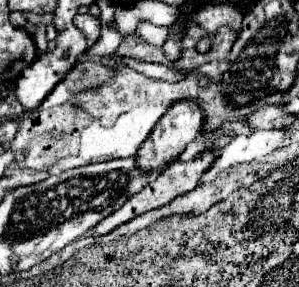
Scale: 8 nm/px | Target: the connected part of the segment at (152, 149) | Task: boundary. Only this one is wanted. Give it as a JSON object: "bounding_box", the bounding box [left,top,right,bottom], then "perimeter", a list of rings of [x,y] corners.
{"bounding_box":[135,100,203,174],"perimeter":[[[181,100],[175,102],[161,118],[159,122],[153,126],[149,138],[143,142],[143,146],[137,150],[135,154],[135,162],[141,170],[145,172],[155,172],[161,174],[173,160],[179,158],[179,154],[185,150],[185,146],[201,132],[203,128],[203,112],[195,102],[189,100]]]}

